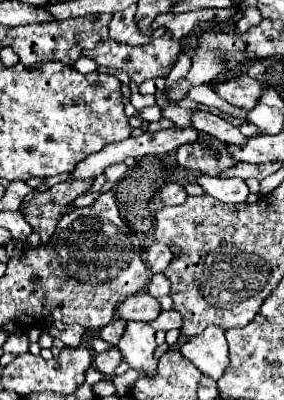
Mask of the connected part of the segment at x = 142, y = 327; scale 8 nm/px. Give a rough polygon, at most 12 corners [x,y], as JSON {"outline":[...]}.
{"outline":[[128,322],[118,350],[130,368],[156,376],[154,330]]}

